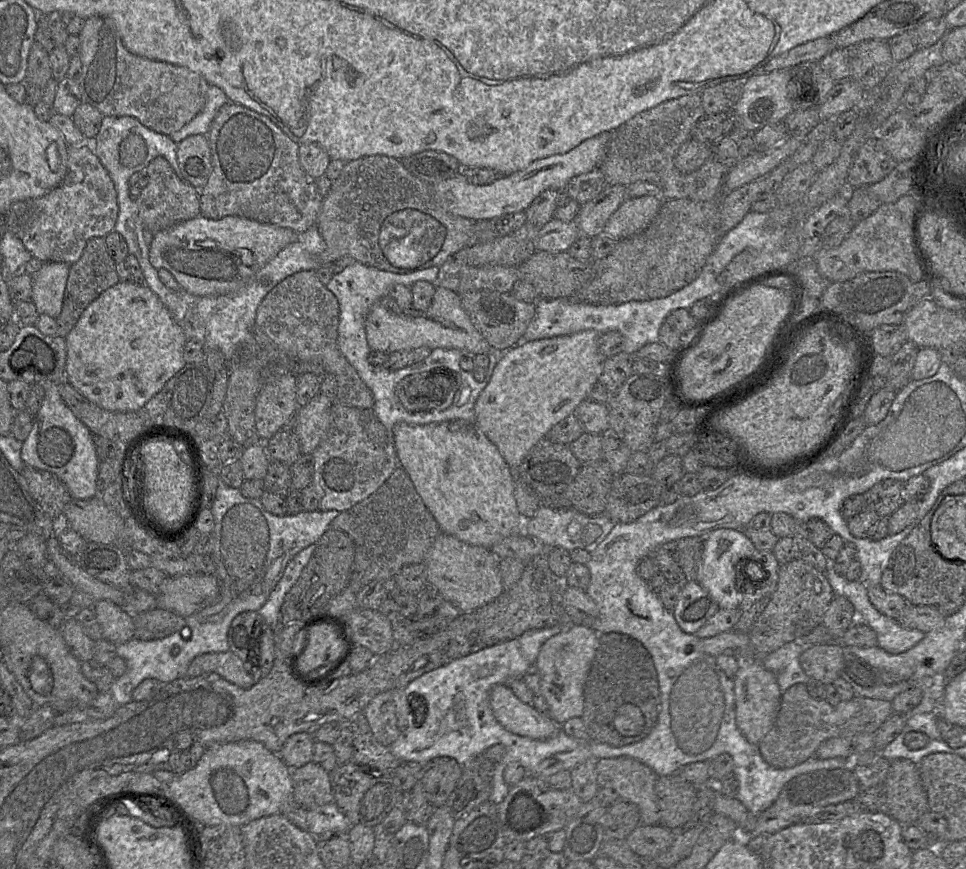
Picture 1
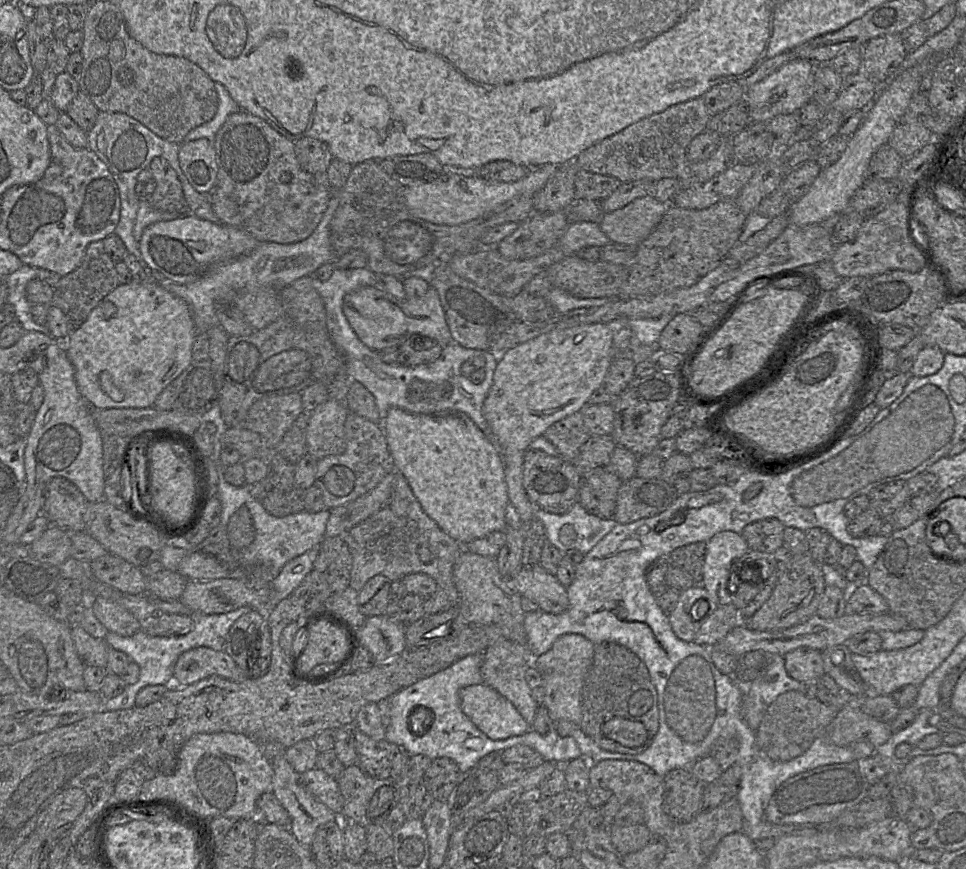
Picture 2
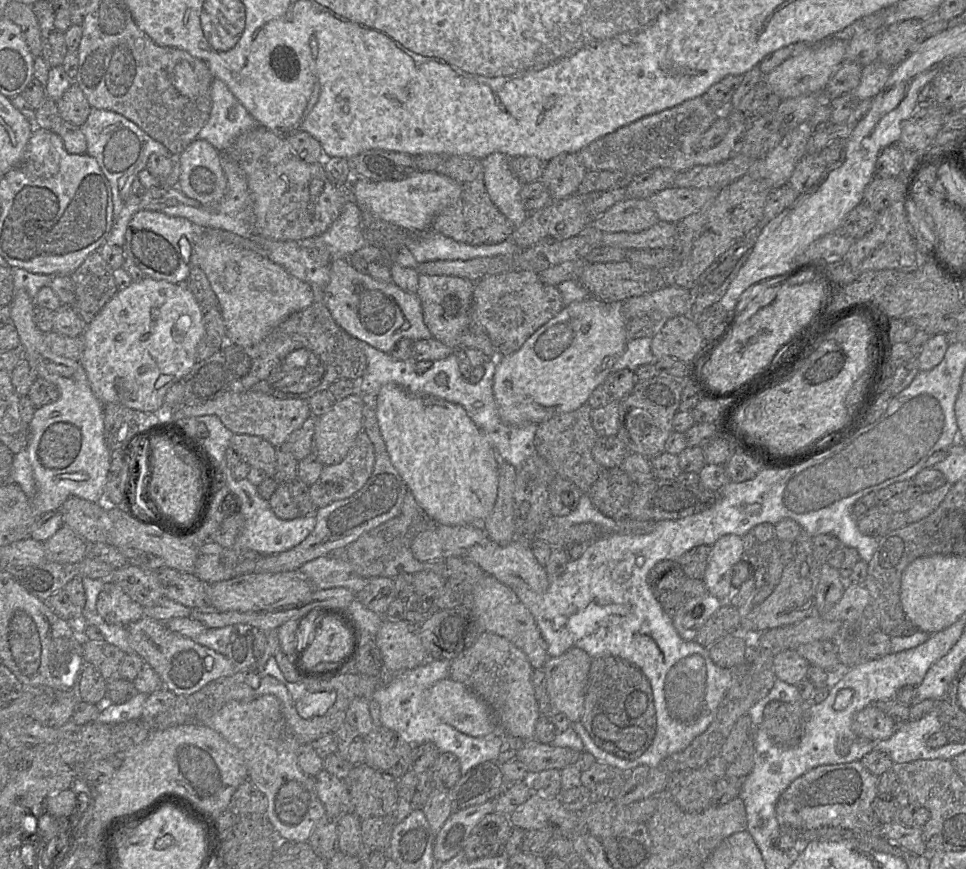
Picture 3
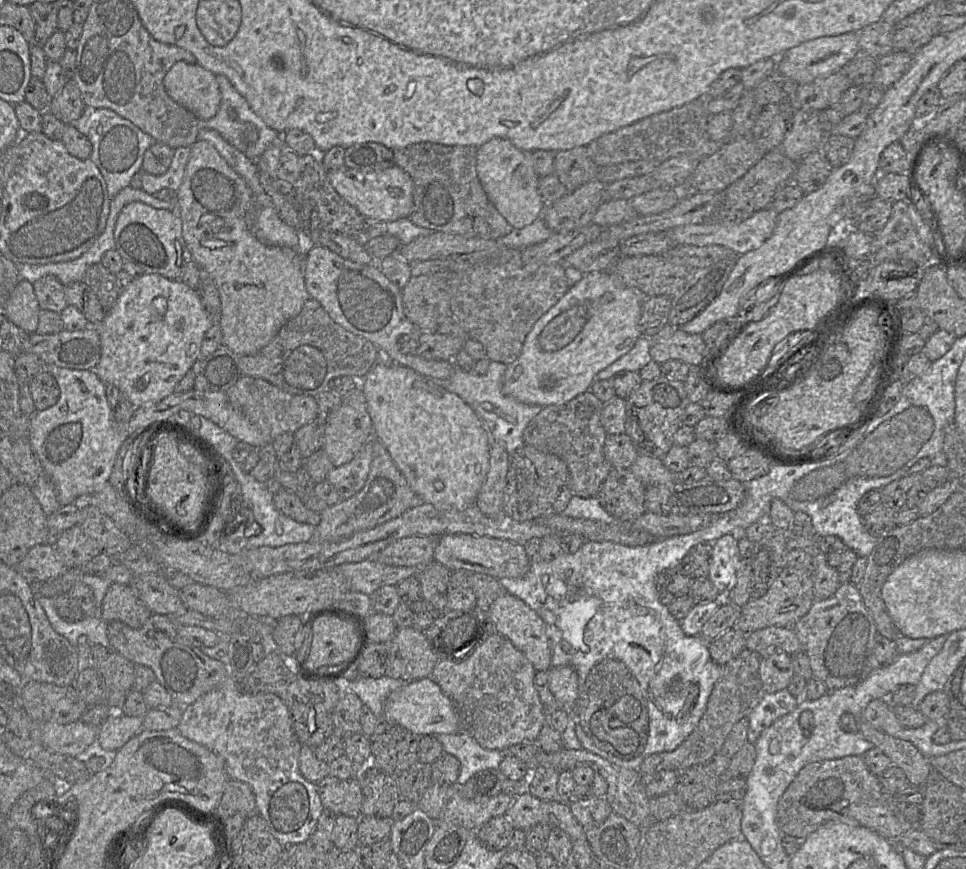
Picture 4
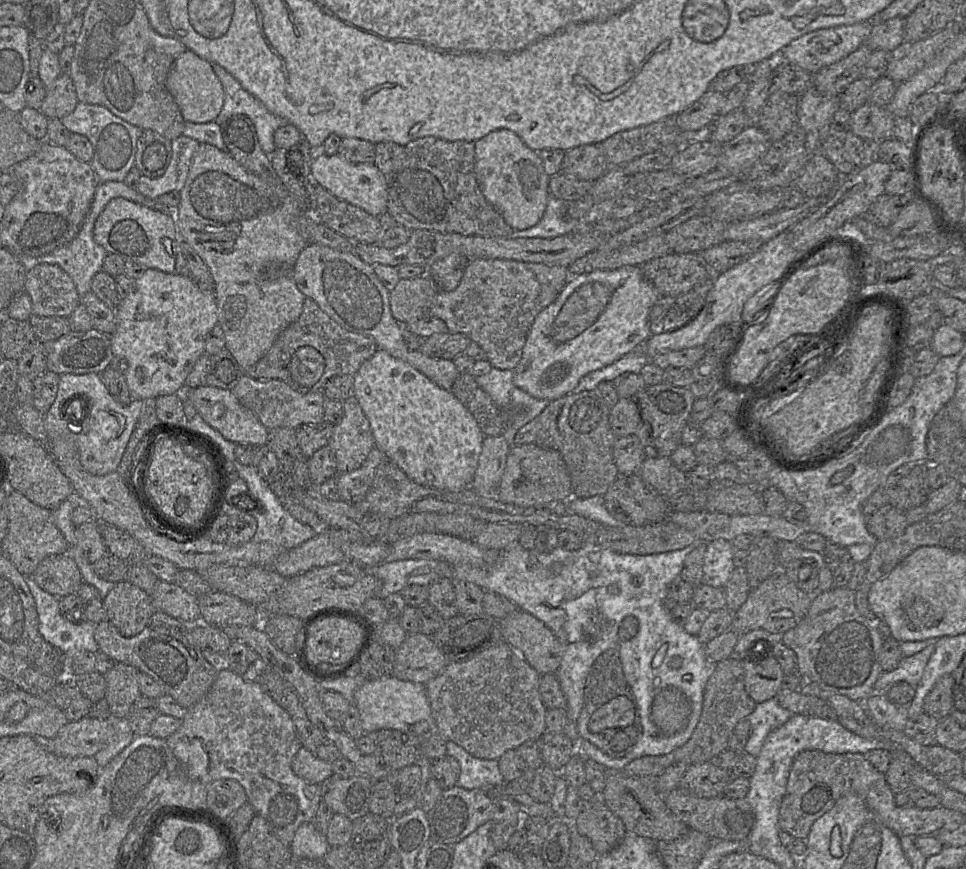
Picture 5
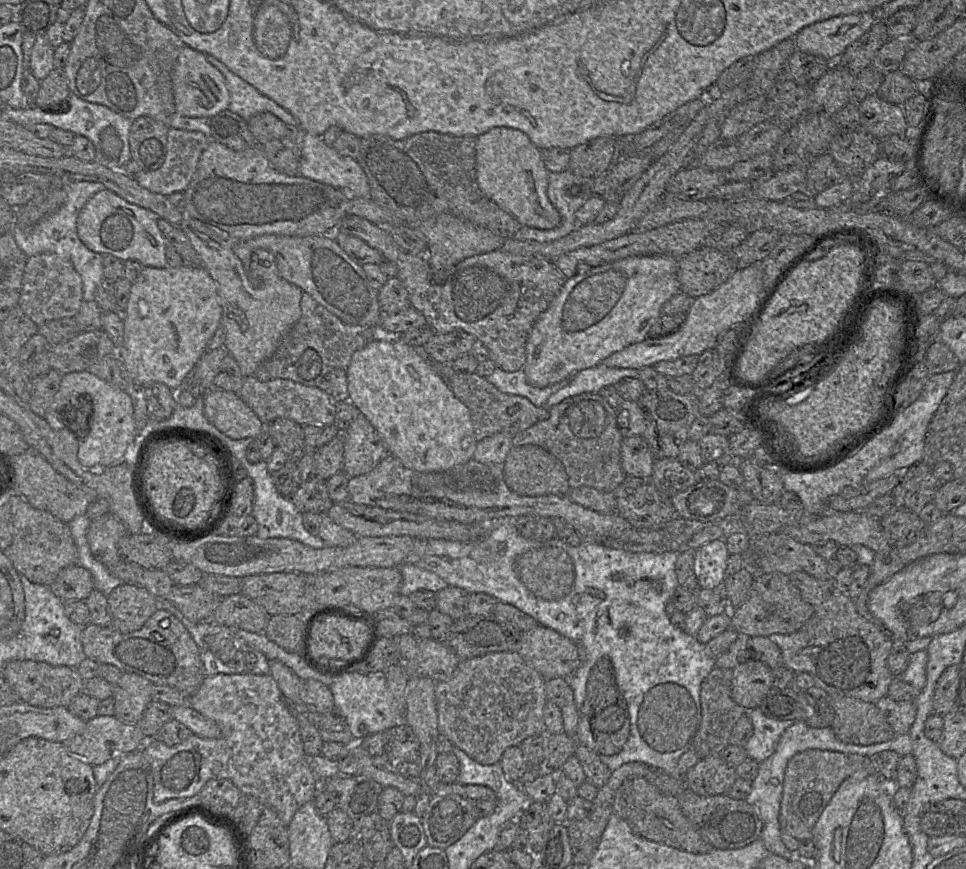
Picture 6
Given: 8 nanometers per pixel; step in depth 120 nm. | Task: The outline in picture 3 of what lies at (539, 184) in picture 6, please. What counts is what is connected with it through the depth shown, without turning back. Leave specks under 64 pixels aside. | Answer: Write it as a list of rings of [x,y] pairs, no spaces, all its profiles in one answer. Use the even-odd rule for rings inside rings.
[[[494,152],[483,158],[485,188],[496,208],[516,228],[528,217],[520,192],[523,184],[512,173],[510,158],[503,153]]]

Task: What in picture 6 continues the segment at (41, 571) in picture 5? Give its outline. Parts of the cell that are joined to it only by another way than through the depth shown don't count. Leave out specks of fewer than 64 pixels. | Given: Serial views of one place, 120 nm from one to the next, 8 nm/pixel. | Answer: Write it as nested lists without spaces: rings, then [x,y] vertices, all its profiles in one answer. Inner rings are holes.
[[[73,564],[62,569],[50,590],[65,603],[85,599],[94,590],[92,574],[86,568]]]

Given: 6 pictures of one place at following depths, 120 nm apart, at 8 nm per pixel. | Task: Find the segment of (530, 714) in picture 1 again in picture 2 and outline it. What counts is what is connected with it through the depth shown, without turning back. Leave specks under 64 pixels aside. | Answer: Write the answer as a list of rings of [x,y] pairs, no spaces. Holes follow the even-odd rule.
[[[483,682],[462,688],[459,697],[462,711],[492,740],[519,736],[532,729],[511,701]]]

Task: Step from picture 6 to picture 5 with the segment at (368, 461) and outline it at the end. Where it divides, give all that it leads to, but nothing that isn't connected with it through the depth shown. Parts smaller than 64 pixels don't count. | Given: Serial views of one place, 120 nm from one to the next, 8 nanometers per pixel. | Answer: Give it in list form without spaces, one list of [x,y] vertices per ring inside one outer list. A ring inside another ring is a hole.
[[[350,395],[343,403],[343,417],[334,425],[328,443],[335,454],[338,473],[359,468],[375,446],[369,420],[358,400]]]

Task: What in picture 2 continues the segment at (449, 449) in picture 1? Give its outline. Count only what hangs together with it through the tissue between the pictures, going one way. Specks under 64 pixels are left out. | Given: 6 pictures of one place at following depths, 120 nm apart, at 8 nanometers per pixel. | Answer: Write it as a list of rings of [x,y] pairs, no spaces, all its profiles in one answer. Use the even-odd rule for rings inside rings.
[[[391,408],[382,427],[394,471],[405,477],[423,511],[451,538],[466,545],[491,532],[505,530],[509,525],[510,502],[504,464],[498,450],[468,416],[461,413],[414,414]]]

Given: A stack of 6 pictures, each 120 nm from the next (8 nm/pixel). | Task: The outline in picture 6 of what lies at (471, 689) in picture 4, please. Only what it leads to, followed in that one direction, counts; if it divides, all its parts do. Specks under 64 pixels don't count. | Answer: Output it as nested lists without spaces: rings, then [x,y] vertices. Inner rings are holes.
[[[495,652],[461,660],[449,679],[436,682],[435,695],[439,734],[479,764],[500,763],[507,748],[519,746],[530,736],[546,735],[543,715],[544,706],[548,701],[545,679],[526,663],[518,652]]]

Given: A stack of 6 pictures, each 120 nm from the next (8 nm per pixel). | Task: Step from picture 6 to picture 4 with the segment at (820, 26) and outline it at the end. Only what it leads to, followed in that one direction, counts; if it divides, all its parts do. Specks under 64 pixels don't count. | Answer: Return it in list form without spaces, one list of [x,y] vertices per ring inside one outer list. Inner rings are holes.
[[[859,33],[824,36],[803,42],[781,54],[776,59],[776,70],[802,85],[842,69],[859,54]]]

